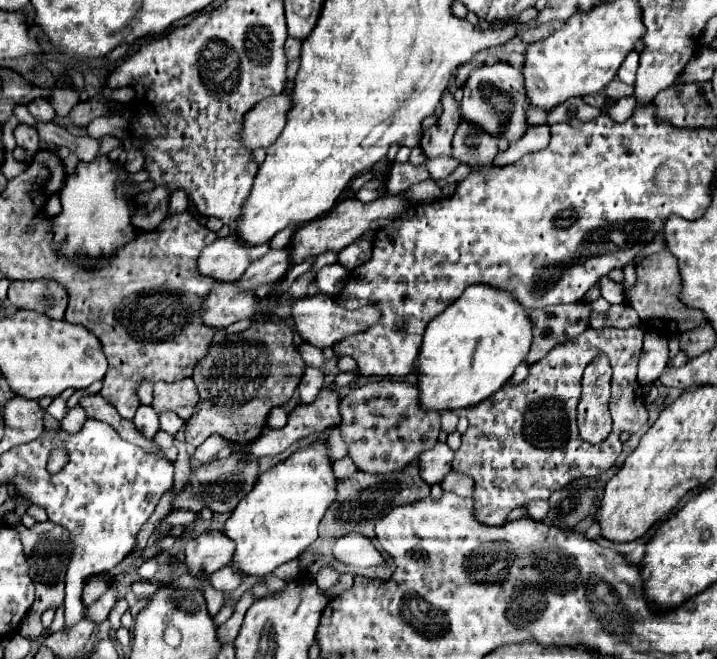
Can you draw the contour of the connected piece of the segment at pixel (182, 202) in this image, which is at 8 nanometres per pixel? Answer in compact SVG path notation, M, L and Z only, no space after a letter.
M174 191L170 201L168 201L168 215L176 215L176 213L184 213L188 209L188 199L184 195L184 191Z

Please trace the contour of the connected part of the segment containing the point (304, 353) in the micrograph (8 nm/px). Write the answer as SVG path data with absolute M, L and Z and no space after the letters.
M302 343L301 349L299 347L299 352L301 350L301 357L308 367L321 368L325 358L322 349L319 347L314 347L309 343Z

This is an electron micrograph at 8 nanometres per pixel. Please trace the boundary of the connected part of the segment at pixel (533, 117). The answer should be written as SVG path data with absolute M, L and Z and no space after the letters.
M528 107L528 127L534 127L534 125L544 125L546 123L546 117L548 113L536 109L536 107Z

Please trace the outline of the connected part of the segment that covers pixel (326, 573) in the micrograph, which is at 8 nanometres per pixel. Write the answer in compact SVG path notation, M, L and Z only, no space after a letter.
M324 567L318 573L318 577L316 577L316 585L318 585L318 589L322 593L326 593L328 589L332 589L336 585L336 581L338 581L338 573L334 569L330 569L330 567Z

